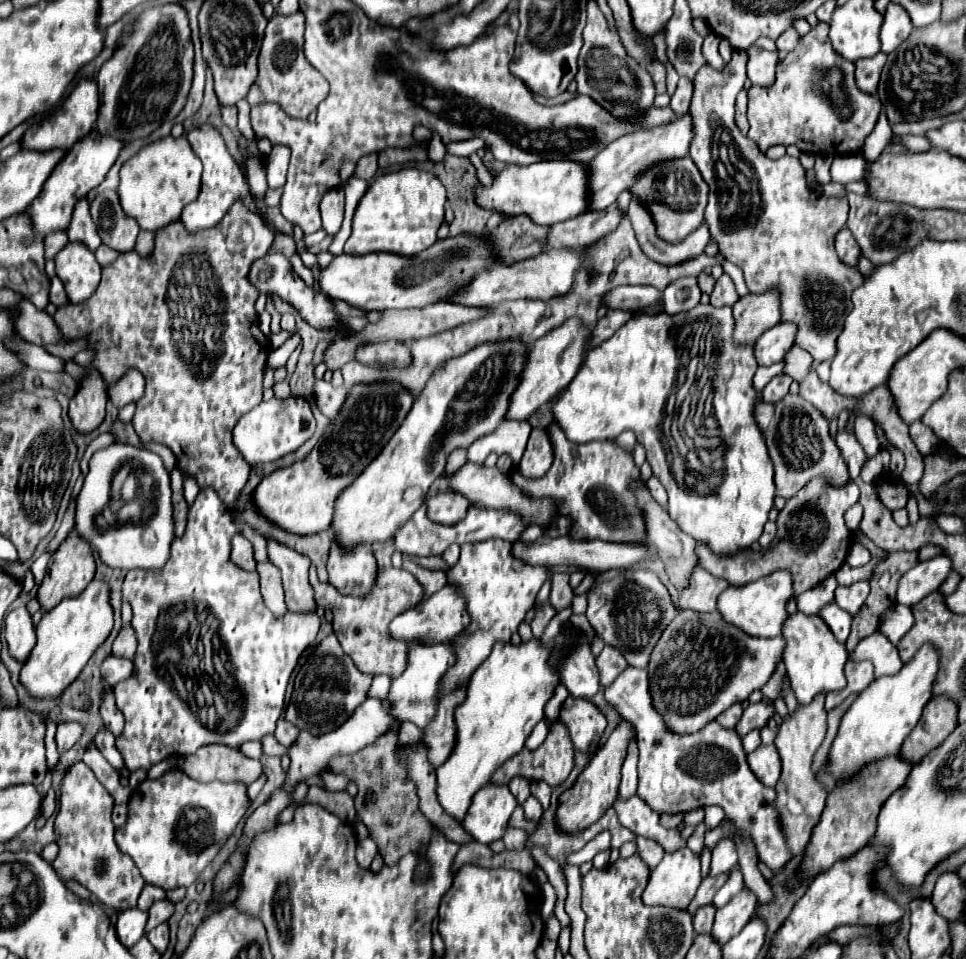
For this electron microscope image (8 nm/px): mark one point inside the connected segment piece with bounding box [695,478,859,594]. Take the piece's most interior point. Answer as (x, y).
(813, 540)

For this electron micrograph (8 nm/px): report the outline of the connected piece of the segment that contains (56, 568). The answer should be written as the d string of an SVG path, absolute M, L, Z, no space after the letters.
M71 530L67 534L67 538L63 540L63 544L53 554L53 558L51 558L51 562L47 566L47 574L45 574L45 578L43 578L43 582L41 582L39 590L37 590L37 600L41 604L41 610L49 612L63 598L79 596L89 586L93 576L95 576L95 560L93 560L93 554L91 554L91 546L87 542L83 542L81 536L75 530Z

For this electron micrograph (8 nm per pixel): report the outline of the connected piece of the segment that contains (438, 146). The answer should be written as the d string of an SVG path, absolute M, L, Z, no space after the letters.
M433 132L431 142L429 142L429 158L431 158L433 162L439 162L439 160L445 156L445 152L447 152L447 148L445 148L443 140L439 140L439 136Z

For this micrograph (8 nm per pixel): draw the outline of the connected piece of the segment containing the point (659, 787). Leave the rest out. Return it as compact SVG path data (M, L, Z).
M627 666L611 686L603 688L605 700L637 728L637 742L639 742L639 786L637 794L659 814L677 814L677 812L691 812L695 808L703 808L707 804L717 804L725 810L725 816L733 820L741 830L745 830L757 848L759 858L771 868L777 870L789 860L789 850L785 846L785 838L779 828L779 816L773 808L775 800L775 790L763 786L753 772L747 766L747 754L741 746L741 738L737 736L735 730L727 730L719 726L715 720L709 722L699 734L671 734L665 724L661 722L661 714L655 712L649 696L649 680L647 680L647 670Z

